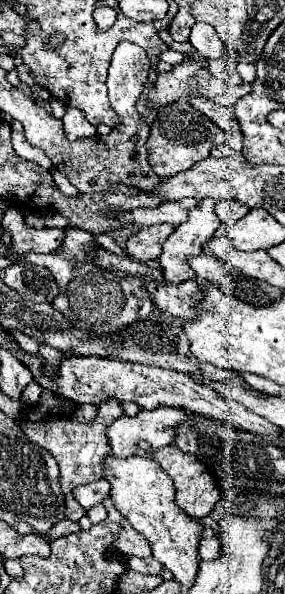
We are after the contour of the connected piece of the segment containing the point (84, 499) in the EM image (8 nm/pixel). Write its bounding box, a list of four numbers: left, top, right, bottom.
[74,481,110,511]

